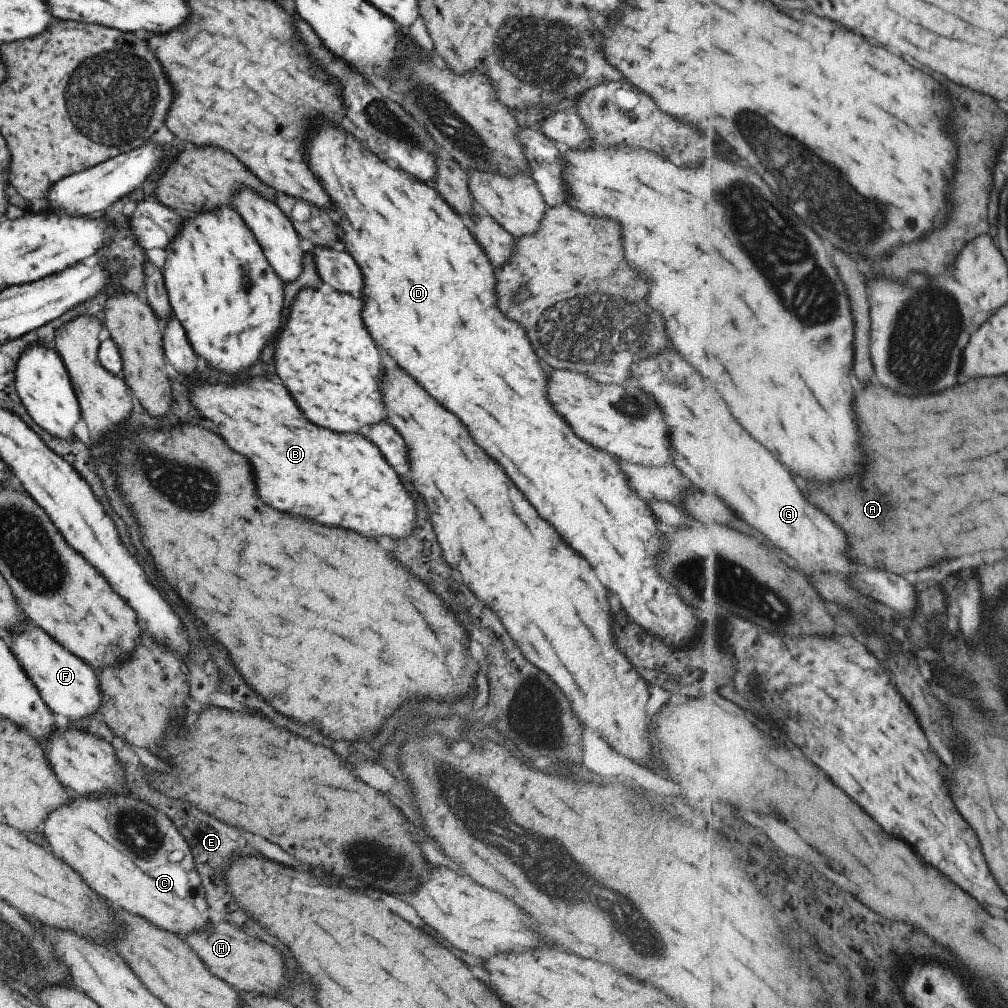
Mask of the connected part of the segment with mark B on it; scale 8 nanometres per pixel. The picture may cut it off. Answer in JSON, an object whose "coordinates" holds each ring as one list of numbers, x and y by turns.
{"coordinates":[[263,376,249,378,241,384,193,381,187,389,190,404,217,426,219,436,233,452,247,458,253,468,257,494,271,508,309,518,317,524,347,528,367,538,403,538,409,534,411,522,415,518,413,502,403,490,397,474,381,458,375,445,365,440,363,434,338,433,309,424,309,420,301,416,286,388]]}

